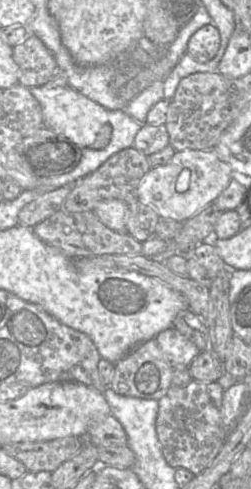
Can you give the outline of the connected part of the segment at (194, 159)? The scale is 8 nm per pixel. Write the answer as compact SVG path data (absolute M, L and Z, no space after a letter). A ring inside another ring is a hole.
M214 150L176 151L171 160L151 168L140 181L137 196L141 203L151 207L161 218L184 222L211 205L232 180L231 166ZM183 169L190 171L190 187L186 192L176 190L176 182Z

